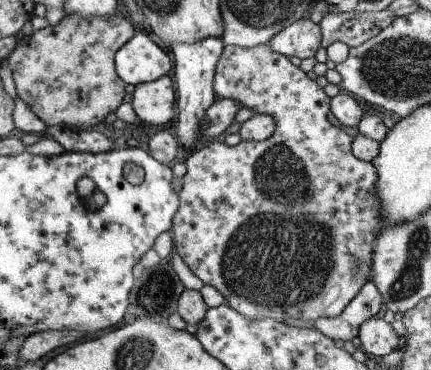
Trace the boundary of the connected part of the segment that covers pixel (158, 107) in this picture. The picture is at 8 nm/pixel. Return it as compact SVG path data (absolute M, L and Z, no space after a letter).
M168 75L140 83L132 93L132 108L143 125L164 126L174 116L174 90Z

